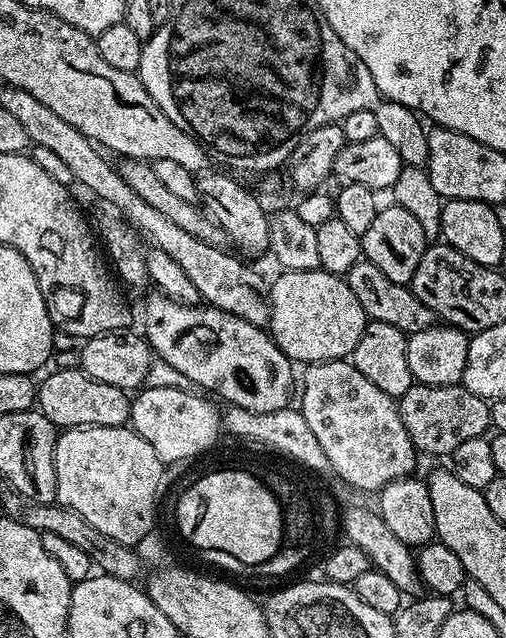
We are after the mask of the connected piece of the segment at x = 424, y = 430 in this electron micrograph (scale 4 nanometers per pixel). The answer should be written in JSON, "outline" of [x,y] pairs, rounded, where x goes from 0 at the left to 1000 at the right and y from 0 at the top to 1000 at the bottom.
{"outline":[[[822,599],[800,618],[785,622],[785,629],[798,674],[806,674],[806,687],[814,687],[820,704],[836,716],[887,716],[901,705],[901,699],[909,699],[909,693],[960,683],[968,671],[968,633],[933,618],[933,611],[915,608],[911,600],[854,605]]]}

